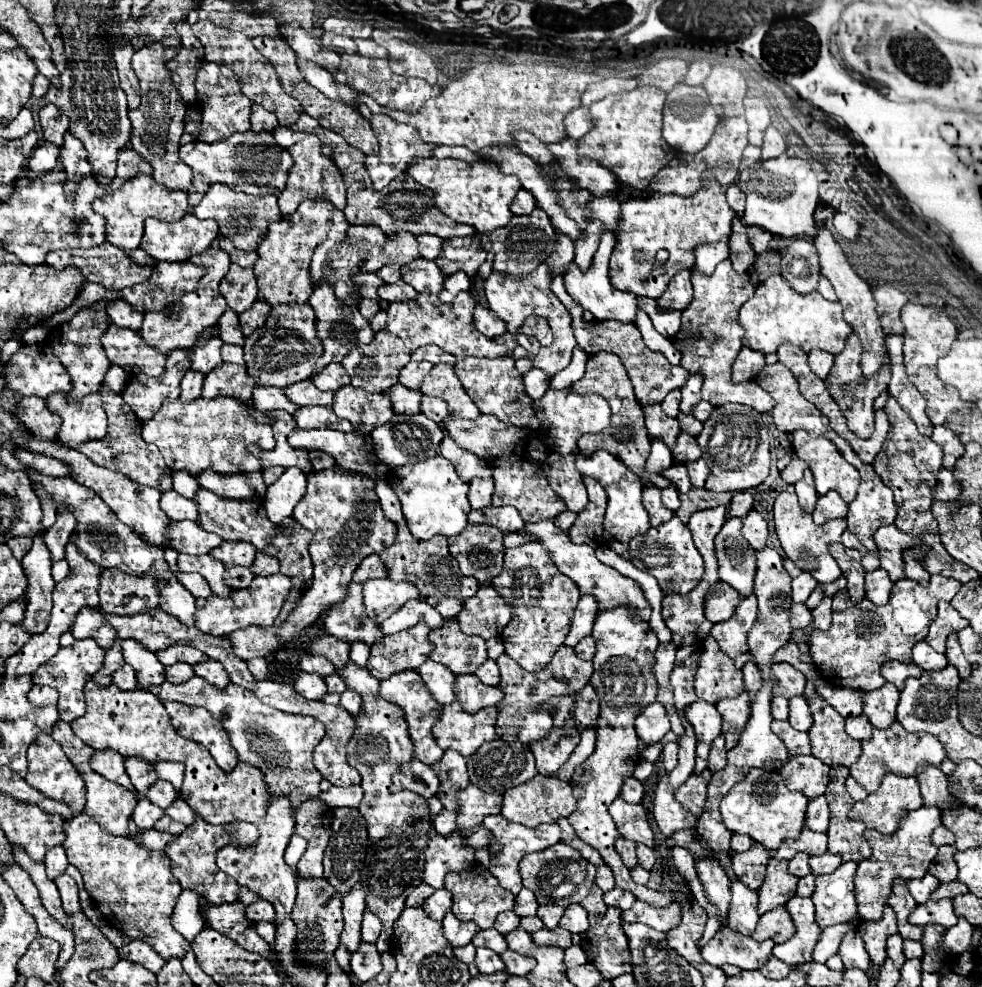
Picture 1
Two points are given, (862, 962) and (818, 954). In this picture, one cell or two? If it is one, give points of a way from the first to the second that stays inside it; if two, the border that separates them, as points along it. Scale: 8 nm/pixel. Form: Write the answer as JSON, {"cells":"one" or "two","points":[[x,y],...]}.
{"cells":"two","points":[[836,953],[836,951],[839,949],[839,944],[841,943],[843,936],[852,927]]}

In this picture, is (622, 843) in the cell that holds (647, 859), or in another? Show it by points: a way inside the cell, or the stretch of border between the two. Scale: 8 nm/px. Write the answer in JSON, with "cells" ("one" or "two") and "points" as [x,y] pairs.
{"cells":"two","points":[[637,843],[636,855],[638,858],[638,863]]}

